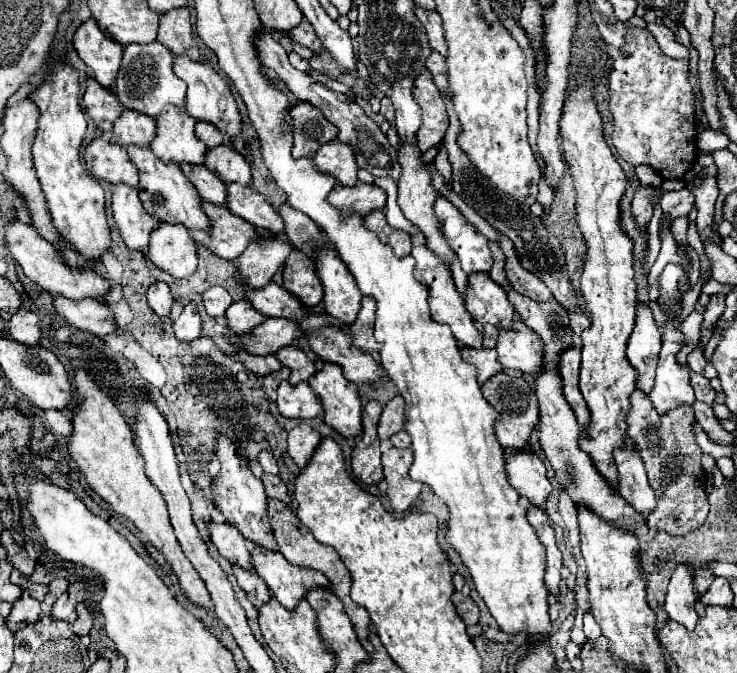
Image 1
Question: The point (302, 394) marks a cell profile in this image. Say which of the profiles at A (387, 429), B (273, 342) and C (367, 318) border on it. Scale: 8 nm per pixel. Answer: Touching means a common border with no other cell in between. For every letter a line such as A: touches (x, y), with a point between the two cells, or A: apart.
A: apart
B: apart
C: apart

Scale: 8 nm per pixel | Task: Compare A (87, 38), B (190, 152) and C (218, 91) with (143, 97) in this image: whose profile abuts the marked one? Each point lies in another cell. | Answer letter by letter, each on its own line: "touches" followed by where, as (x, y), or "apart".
A: touches (120, 66)
B: touches (167, 106)
C: touches (181, 79)

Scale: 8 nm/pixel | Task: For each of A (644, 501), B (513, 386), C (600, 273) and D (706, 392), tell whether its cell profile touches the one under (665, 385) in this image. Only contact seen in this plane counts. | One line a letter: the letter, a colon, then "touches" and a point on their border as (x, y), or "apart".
A: apart
B: apart
C: touches (657, 362)
D: touches (691, 386)

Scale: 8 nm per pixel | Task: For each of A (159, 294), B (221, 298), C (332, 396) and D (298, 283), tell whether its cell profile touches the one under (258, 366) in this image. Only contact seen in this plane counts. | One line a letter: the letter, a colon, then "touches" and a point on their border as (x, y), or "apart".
A: apart
B: apart
C: apart
D: apart

